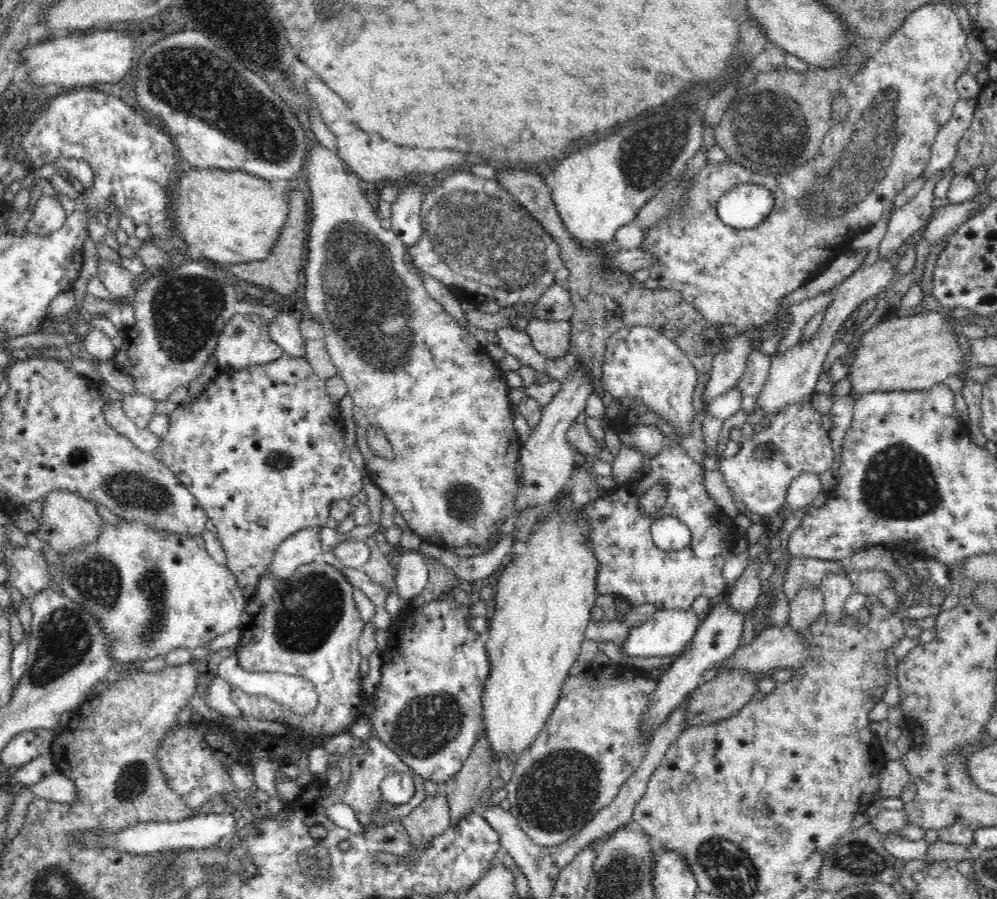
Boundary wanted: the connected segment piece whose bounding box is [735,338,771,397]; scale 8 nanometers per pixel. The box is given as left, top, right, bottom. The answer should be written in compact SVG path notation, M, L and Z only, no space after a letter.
M756 340L746 366L746 372L743 377L735 384L743 396L756 397L760 390L762 390L766 379L769 375L769 368L771 367L770 355L760 353L761 343L764 340Z

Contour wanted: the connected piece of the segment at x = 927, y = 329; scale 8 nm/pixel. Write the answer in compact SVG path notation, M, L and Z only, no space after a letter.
M918 310L903 317L888 314L861 338L850 367L851 394L928 390L958 374L964 350L954 335L955 323L939 311Z

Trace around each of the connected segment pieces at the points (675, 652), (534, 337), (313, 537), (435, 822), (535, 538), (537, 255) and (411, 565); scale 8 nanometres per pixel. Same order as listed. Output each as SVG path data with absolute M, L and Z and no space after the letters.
M655 610L654 616L642 622L638 627L632 627L621 651L627 656L661 656L672 660L684 652L699 630L703 617L690 610Z
M529 318L525 331L535 350L546 358L559 359L569 352L571 324L569 320L553 321Z
M322 527L306 528L288 538L275 550L266 572L276 579L290 578L298 566L314 562L314 557L324 552L320 532Z
M444 794L423 797L421 803L402 820L414 848L426 848L449 828L449 802Z
M565 494L567 500L559 503L553 516L536 527L530 536L527 552L514 558L504 568L497 590L494 591L492 612L488 620L489 630L485 637L491 667L489 677L483 682L481 701L483 730L489 750L497 760L517 759L546 726L550 714L560 700L562 684L580 654L591 621L590 610L596 604L600 563L590 549L590 527L582 517L582 508L577 512L570 512L573 504L571 494Z
M454 172L454 174L445 177L441 181L440 188L436 185L432 187L434 192L426 192L424 203L421 206L422 228L424 232L418 240L418 244L414 247L407 248L407 254L411 266L416 265L422 273L426 273L442 282L446 288L454 293L460 302L472 303L474 306L481 305L482 303L492 301L502 307L507 307L516 303L528 303L534 305L552 286L554 282L554 273L559 268L564 266L562 257L560 256L560 245L556 243L554 237L546 232L543 226L520 204L514 195L506 191L500 185L498 180L488 180L478 177L472 172Z
M403 551L395 576L395 591L410 607L411 601L418 596L428 583L428 566L424 554L417 551Z

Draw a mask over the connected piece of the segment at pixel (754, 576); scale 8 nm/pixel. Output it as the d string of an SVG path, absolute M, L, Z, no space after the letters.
M750 560L744 575L727 590L725 598L733 610L746 612L750 608L758 607L758 598L762 592L760 573L760 562Z

